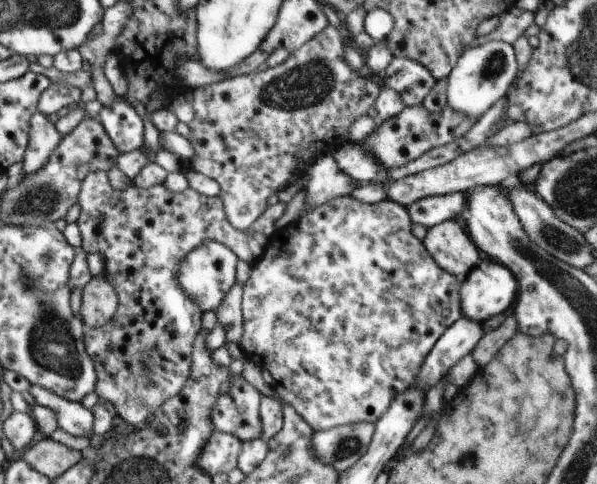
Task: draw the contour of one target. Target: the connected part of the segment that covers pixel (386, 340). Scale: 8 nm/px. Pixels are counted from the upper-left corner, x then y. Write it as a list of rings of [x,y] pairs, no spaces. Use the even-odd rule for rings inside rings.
[[[341,196],[323,203],[323,205],[306,212],[293,224],[277,230],[269,239],[264,255],[252,265],[249,279],[243,286],[242,294],[242,319],[243,325],[255,323],[253,327],[253,339],[247,339],[247,329],[243,329],[241,342],[238,344],[245,353],[249,341],[253,341],[253,351],[245,353],[246,359],[261,361],[260,368],[265,367],[273,376],[275,392],[314,430],[328,431],[332,428],[340,428],[345,425],[359,423],[375,424],[391,401],[401,393],[407,391],[412,385],[419,387],[425,394],[439,381],[442,381],[449,369],[454,367],[465,355],[472,353],[477,343],[483,337],[482,324],[463,317],[459,301],[459,287],[461,280],[455,275],[447,273],[439,268],[439,265],[431,258],[422,241],[411,232],[412,222],[405,207],[385,199],[379,203],[359,203],[357,199],[349,196]],[[271,339],[271,349],[265,347],[265,341]]]

